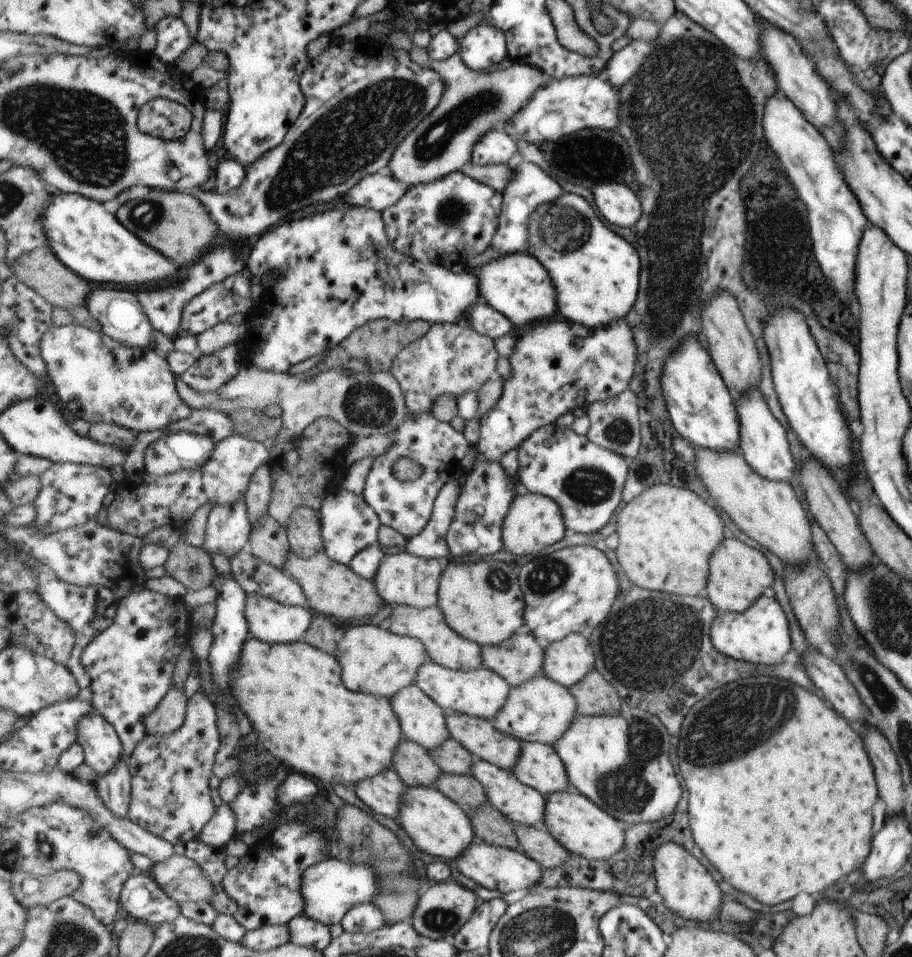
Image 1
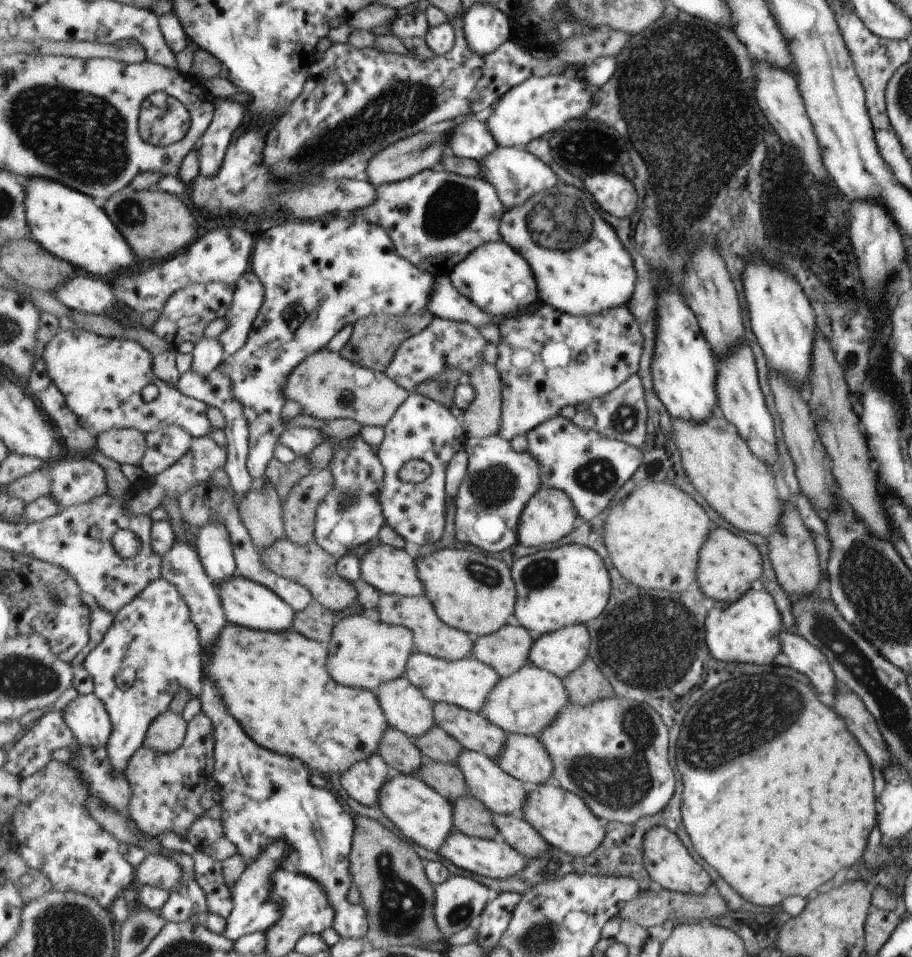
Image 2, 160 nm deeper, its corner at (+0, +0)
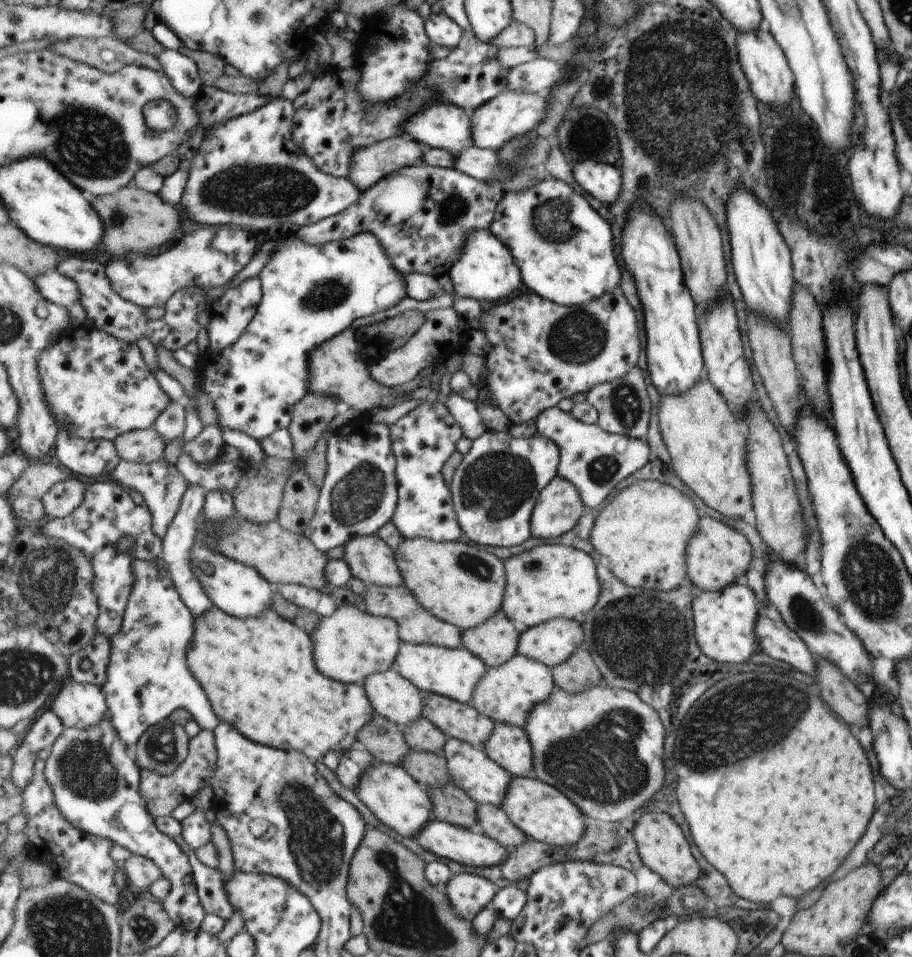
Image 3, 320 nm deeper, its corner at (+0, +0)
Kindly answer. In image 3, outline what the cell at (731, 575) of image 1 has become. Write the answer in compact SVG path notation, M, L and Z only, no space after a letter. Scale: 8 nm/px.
M706 515L701 516L701 528L697 528L685 552L685 556L689 556L689 580L705 592L721 592L723 588L733 584L735 576L738 578L743 572L747 572L753 554L747 537Z

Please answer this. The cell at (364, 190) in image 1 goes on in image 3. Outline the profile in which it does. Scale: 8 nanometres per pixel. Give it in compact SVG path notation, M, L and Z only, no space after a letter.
M285 98L275 99L257 111L229 122L215 124L201 146L201 152L186 165L189 172L179 207L189 222L202 226L241 227L255 233L289 222L307 227L351 208L359 202L363 190L350 177L335 177L315 166L315 162L293 142L293 118L296 106Z

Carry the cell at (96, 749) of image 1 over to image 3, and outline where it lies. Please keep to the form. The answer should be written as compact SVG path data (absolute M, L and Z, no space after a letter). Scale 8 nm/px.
M69 682L51 706L63 725L85 730L110 717L107 698L102 688L91 683Z

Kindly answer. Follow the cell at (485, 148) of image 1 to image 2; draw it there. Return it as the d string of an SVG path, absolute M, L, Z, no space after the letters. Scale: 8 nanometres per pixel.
M475 115L457 119L454 129L448 138L452 150L457 156L470 158L476 161L485 158L498 146L487 128L486 122L481 122Z

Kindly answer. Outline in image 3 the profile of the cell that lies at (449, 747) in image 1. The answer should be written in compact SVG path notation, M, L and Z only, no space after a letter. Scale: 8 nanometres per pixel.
M426 717L403 727L403 730L409 746L415 751L441 754L449 740L447 734Z

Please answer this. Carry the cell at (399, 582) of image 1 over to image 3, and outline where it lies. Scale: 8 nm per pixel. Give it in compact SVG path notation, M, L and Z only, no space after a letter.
M378 535L357 536L349 540L344 546L343 559L347 560L353 577L366 585L389 588L405 585L396 550Z

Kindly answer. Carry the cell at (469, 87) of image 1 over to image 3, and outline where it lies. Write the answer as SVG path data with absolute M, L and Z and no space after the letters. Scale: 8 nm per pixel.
M404 132L367 148L359 148L353 156L349 177L353 184L367 191L387 176L423 162L423 156L423 144L415 140L415 136Z

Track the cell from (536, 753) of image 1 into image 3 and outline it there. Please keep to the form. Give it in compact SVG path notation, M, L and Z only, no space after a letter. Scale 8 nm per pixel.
M496 722L493 736L482 748L513 777L529 778L527 774L535 772L535 750L524 728Z

